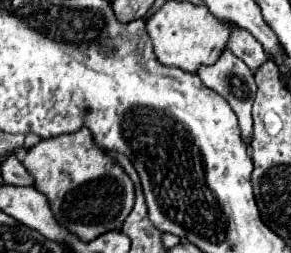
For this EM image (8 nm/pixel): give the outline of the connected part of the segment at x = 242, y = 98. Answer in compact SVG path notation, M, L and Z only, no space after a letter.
M227 51L223 53L223 57L219 57L215 65L199 69L199 79L205 87L219 93L231 105L231 109L239 117L241 137L249 145L253 135L251 107L257 91L251 69L247 69L243 61L239 61L231 51Z

